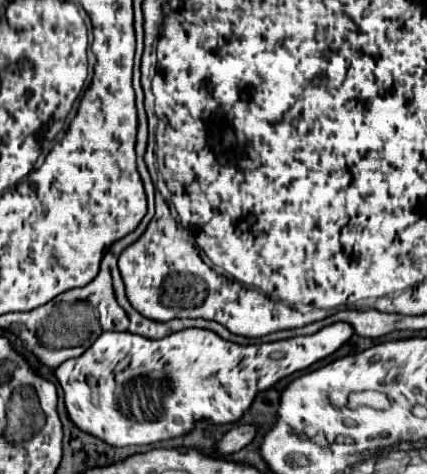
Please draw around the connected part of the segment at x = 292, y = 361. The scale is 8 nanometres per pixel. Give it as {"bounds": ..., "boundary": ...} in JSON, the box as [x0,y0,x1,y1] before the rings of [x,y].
{"bounds":[55,322,353,448],"boundary":[[[335,322],[309,336],[295,336],[259,346],[239,346],[201,328],[187,328],[161,340],[147,340],[131,332],[103,332],[99,340],[89,346],[89,352],[57,366],[55,378],[65,392],[67,416],[81,432],[87,432],[113,448],[145,446],[183,436],[201,420],[213,424],[237,422],[261,390],[267,390],[281,378],[327,358],[351,336],[353,328],[347,322]]]}

